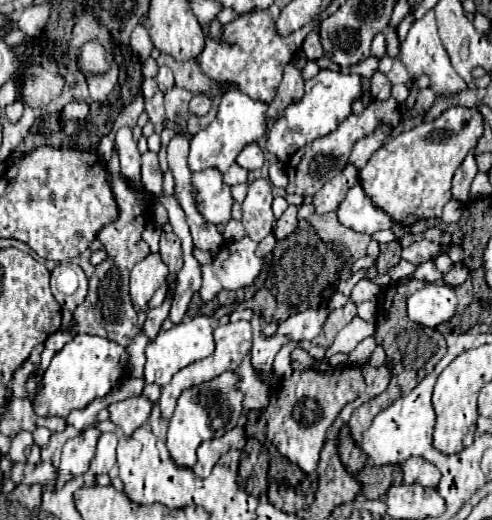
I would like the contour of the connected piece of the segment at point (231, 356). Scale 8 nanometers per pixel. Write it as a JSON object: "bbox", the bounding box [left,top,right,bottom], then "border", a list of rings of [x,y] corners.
{"bbox":[160,321,252,419],"border":[[[236,321],[236,323],[226,323],[226,325],[222,325],[222,327],[216,327],[216,329],[214,329],[214,341],[216,341],[216,351],[214,351],[214,355],[210,355],[210,357],[206,357],[206,359],[200,359],[200,361],[196,361],[196,363],[192,363],[192,365],[188,365],[188,367],[180,369],[180,371],[172,377],[172,381],[170,381],[166,387],[162,387],[160,409],[162,409],[162,417],[164,417],[164,419],[170,419],[170,417],[172,417],[172,411],[174,411],[174,407],[176,407],[176,399],[178,399],[178,395],[180,395],[184,389],[188,389],[188,387],[192,387],[192,385],[206,383],[206,381],[210,381],[210,379],[222,375],[222,373],[228,371],[228,369],[230,369],[230,371],[236,371],[236,369],[240,367],[242,359],[244,359],[244,357],[248,355],[248,351],[252,349],[252,325],[250,325],[250,321]]]}

